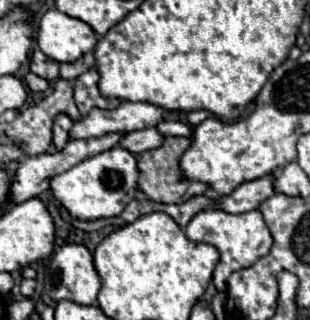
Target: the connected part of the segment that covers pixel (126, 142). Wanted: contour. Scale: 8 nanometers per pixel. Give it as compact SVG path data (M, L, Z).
M144 128L144 130L134 130L134 132L126 132L118 146L126 148L132 154L142 154L146 150L154 150L158 148L158 144L162 144L164 136L158 134L156 128Z

